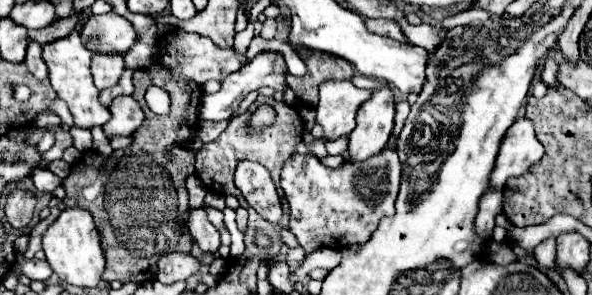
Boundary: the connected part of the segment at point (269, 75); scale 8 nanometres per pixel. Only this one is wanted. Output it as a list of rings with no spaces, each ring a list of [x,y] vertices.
[[[263,51],[257,53],[247,65],[243,65],[239,71],[231,73],[231,77],[227,77],[221,83],[221,89],[213,95],[205,95],[201,99],[199,105],[199,119],[209,119],[209,121],[221,121],[221,119],[231,119],[233,113],[237,111],[237,107],[241,105],[241,101],[247,97],[249,91],[261,89],[262,87],[271,87],[275,91],[284,91],[288,86],[286,83],[285,73],[287,73],[287,65],[285,65],[285,57],[279,51]]]

